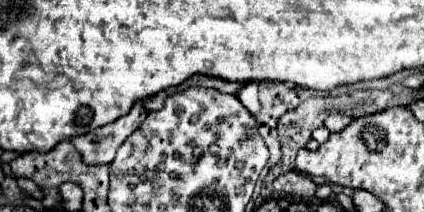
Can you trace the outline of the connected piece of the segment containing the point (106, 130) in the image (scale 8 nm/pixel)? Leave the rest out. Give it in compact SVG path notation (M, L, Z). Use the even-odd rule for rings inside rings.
M136 101L134 109L130 113L126 113L124 117L94 129L92 133L84 133L80 137L72 137L70 143L78 149L78 153L82 155L82 161L86 165L108 165L118 147L126 141L128 135L132 135L140 123L146 119L148 111L144 109L142 101Z

